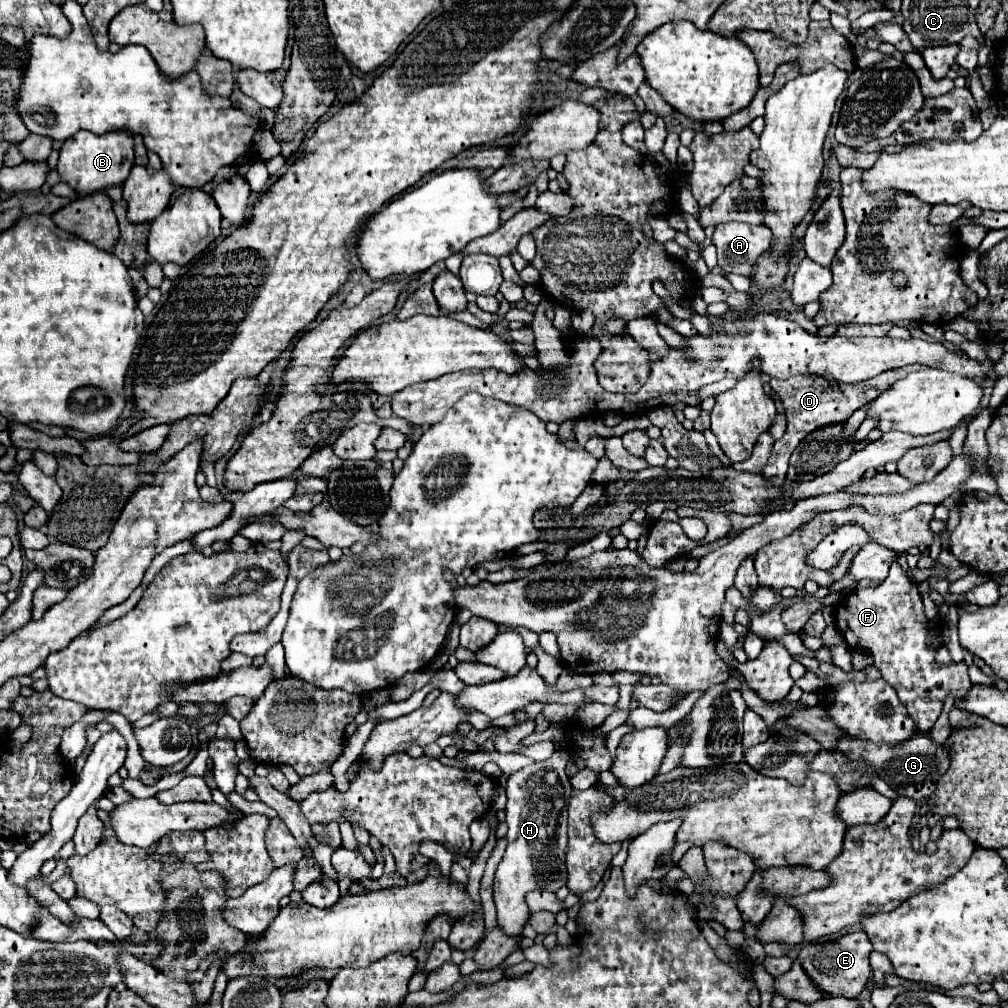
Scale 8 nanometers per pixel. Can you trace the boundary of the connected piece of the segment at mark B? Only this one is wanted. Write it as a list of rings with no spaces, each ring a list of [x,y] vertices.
[[[80,130],[62,144],[56,170],[62,182],[66,182],[76,194],[86,196],[102,192],[112,186],[122,186],[132,166],[134,166],[134,150],[132,150],[132,136],[128,132],[108,132],[98,136],[88,130]]]

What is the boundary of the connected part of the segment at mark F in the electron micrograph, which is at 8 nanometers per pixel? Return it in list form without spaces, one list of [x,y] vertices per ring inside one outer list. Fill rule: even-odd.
[[[896,560],[880,586],[856,590],[844,598],[836,608],[836,626],[842,630],[850,648],[866,650],[874,658],[874,666],[898,692],[900,702],[908,708],[910,718],[922,732],[934,726],[946,696],[954,694],[954,698],[960,700],[972,688],[966,662],[952,662],[946,666],[936,662],[938,648],[932,646],[932,638],[938,634],[938,628],[926,618],[920,592]]]

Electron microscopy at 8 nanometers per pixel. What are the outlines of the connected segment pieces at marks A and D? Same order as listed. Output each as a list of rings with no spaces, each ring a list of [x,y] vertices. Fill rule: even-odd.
[[[726,222],[716,226],[712,242],[718,250],[718,266],[722,270],[750,276],[756,260],[770,250],[770,228]]]
[[[912,364],[912,366],[906,366],[906,368],[894,368],[890,372],[882,372],[878,374],[876,378],[870,378],[870,380],[864,380],[860,384],[838,384],[838,382],[826,382],[822,380],[820,376],[790,376],[786,380],[778,380],[778,378],[772,378],[770,380],[770,388],[778,394],[780,402],[784,404],[786,408],[786,418],[788,418],[788,428],[784,432],[784,436],[774,442],[772,446],[772,452],[770,452],[770,458],[766,462],[766,466],[762,468],[762,476],[766,480],[768,486],[782,486],[784,484],[784,478],[786,478],[786,470],[788,470],[788,460],[790,460],[790,454],[792,450],[800,444],[800,440],[816,430],[816,428],[822,428],[826,424],[836,424],[836,422],[846,422],[854,410],[862,408],[864,404],[868,404],[870,400],[876,400],[882,390],[890,388],[890,384],[894,384],[896,380],[904,378],[906,374],[914,372],[914,370],[924,370],[926,366],[924,364]]]

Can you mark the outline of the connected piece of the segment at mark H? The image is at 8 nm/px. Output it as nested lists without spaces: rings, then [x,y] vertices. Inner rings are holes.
[[[554,752],[548,760],[534,762],[506,780],[506,852],[498,864],[494,876],[494,902],[498,910],[498,924],[510,936],[522,932],[522,926],[530,918],[530,910],[524,902],[530,890],[550,890],[556,892],[566,886],[566,818],[568,802],[572,796],[572,784],[566,776],[568,752]]]

